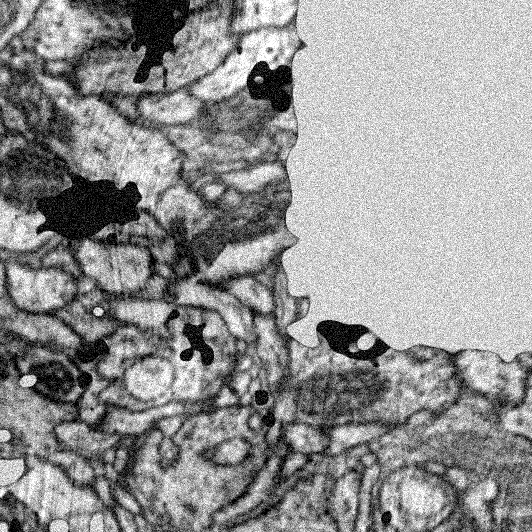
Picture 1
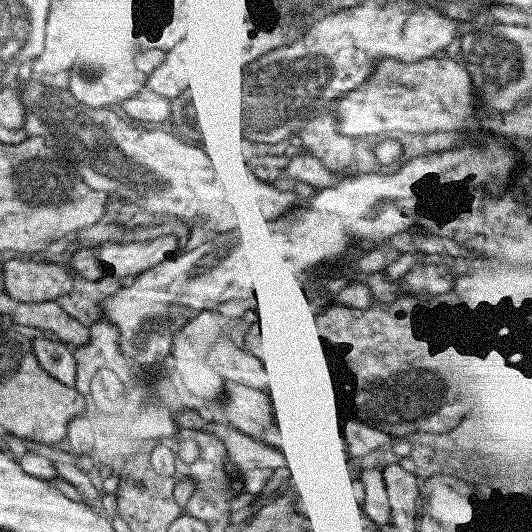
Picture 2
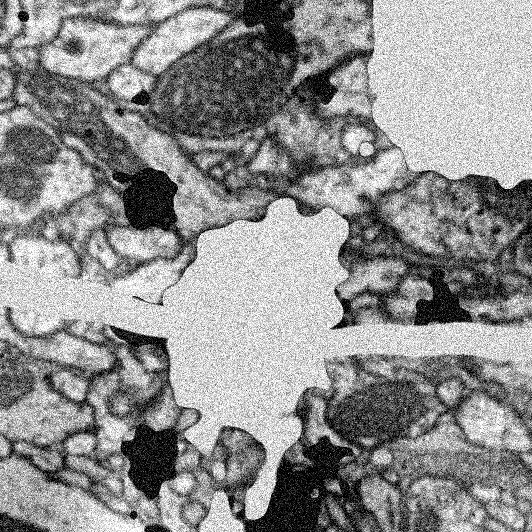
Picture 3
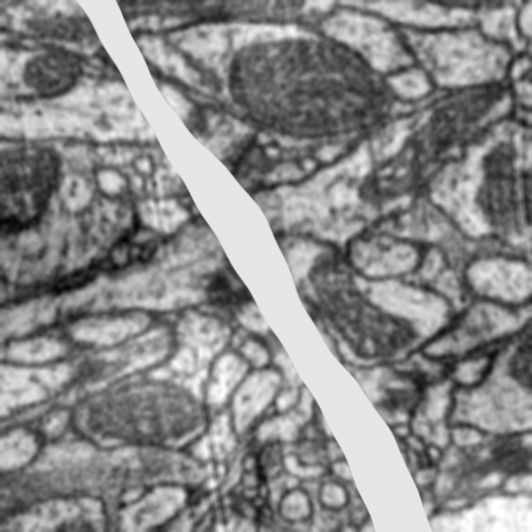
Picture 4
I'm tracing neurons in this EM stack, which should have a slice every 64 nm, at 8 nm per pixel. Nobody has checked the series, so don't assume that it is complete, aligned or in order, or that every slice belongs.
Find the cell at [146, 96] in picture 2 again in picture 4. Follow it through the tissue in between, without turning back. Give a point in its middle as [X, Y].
[412, 84]

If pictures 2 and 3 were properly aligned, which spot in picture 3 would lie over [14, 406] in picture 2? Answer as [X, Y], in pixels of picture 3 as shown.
[11, 420]

